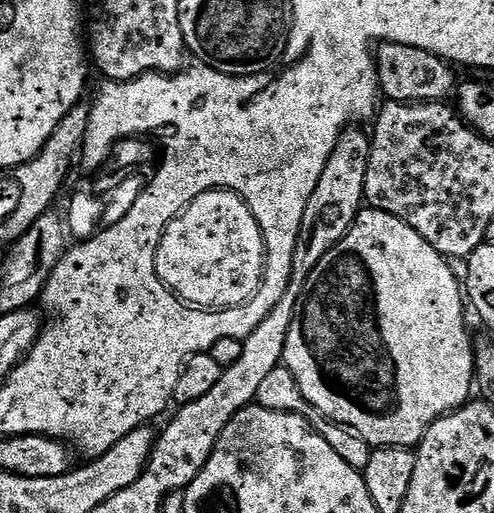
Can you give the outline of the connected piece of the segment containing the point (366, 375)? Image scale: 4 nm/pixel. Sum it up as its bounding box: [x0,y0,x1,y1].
[282,206,475,449]

